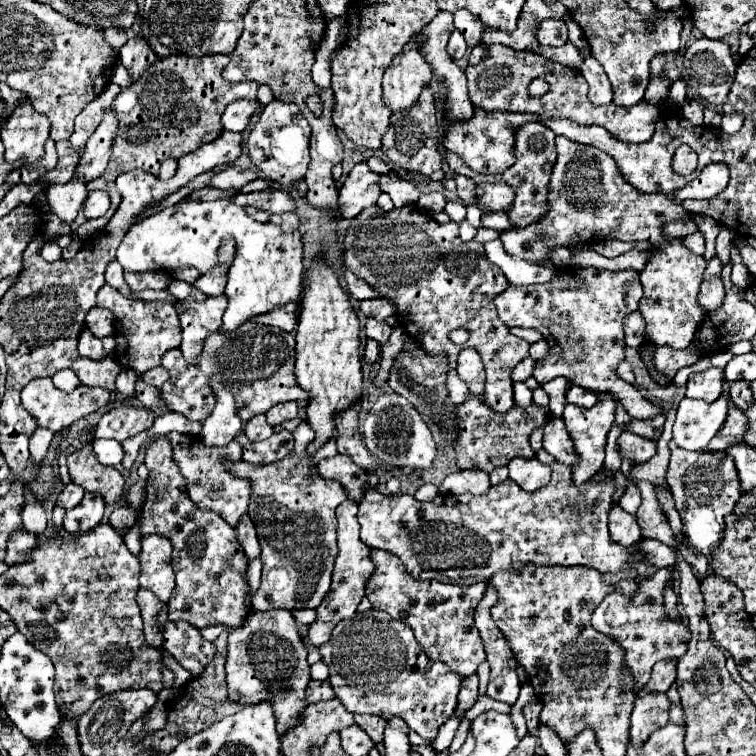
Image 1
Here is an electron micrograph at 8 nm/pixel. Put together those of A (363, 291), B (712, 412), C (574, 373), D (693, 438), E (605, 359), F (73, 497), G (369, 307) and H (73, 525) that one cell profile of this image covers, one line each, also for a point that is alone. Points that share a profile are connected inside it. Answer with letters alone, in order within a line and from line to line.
A
B D
C E
F
G
H

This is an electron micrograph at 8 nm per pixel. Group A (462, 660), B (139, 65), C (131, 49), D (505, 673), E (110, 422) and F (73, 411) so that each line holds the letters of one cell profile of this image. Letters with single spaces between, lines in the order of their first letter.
A
B C
D
E
F

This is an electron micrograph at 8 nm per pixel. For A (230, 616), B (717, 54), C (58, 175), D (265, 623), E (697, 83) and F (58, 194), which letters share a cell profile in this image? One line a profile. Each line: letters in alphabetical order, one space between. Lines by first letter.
A
B E
C
D
F

